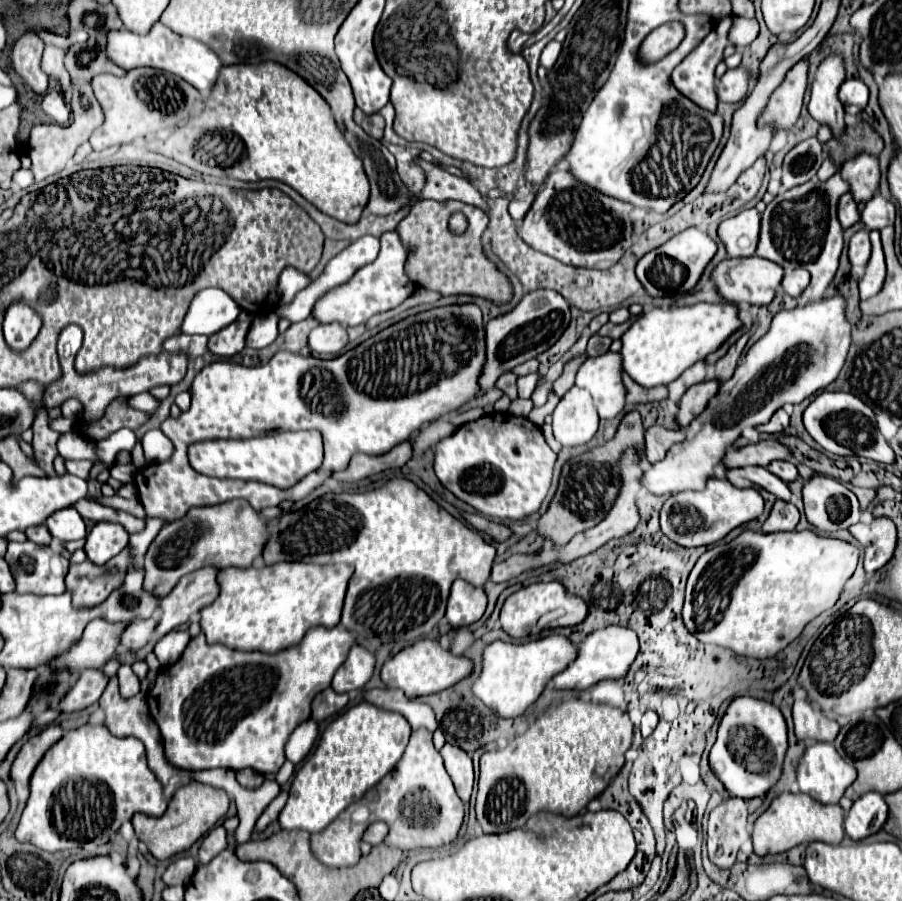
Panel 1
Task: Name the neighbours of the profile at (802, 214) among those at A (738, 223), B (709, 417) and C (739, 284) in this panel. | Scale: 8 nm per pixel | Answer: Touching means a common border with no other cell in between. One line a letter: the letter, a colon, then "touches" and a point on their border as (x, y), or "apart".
A: touches (757, 234)
B: touches (810, 302)
C: touches (773, 260)

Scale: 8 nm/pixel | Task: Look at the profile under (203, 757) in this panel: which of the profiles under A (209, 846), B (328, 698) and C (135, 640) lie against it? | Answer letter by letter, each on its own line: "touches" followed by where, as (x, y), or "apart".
A: apart
B: touches (314, 697)
C: apart

